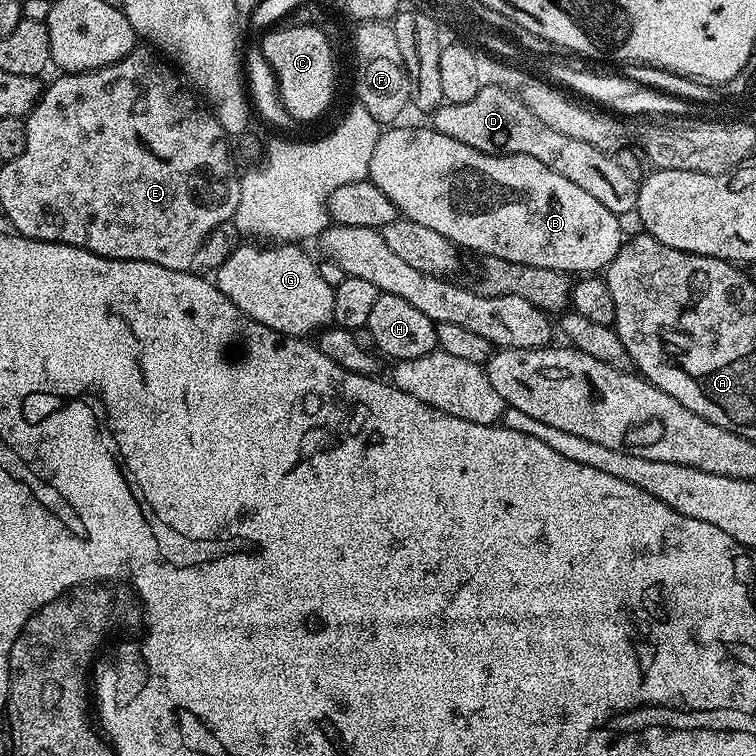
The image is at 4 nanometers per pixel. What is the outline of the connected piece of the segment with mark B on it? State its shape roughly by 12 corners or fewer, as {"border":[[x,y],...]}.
{"border":[[381,131],[368,179],[460,250],[600,274],[617,213],[521,152]]}

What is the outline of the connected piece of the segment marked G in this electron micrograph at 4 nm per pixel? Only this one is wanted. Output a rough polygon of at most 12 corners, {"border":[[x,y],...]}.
{"border":[[244,242],[216,288],[254,322],[311,337],[334,287],[296,242]]}

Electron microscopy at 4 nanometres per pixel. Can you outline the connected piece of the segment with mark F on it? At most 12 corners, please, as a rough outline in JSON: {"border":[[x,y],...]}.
{"border":[[386,20],[356,27],[356,96],[382,126],[409,107]]}

